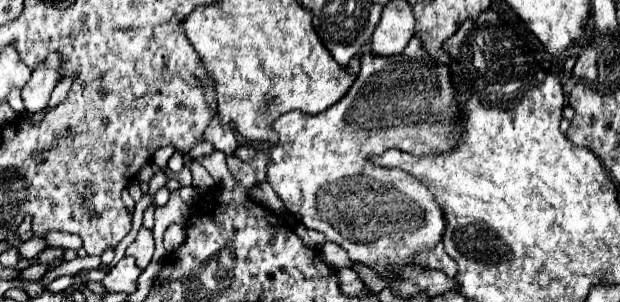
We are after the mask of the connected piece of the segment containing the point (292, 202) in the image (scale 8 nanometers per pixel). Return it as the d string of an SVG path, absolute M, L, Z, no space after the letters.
M412 38L410 44L406 46L406 50L402 54L396 54L396 56L376 56L376 54L366 50L362 54L362 70L360 70L356 82L352 84L348 94L338 104L334 104L332 108L328 108L326 112L316 114L316 116L304 114L300 110L292 110L292 112L280 116L274 122L274 130L278 132L280 142L268 150L268 154L272 156L272 164L268 166L268 182L274 188L274 192L282 198L282 202L284 202L288 212L292 212L306 228L326 234L326 238L330 242L338 244L342 250L348 252L352 262L358 262L358 264L364 264L364 266L372 268L382 278L396 276L404 266L414 262L416 254L434 248L442 240L442 234L444 234L444 228L446 228L444 212L442 212L440 204L436 204L436 200L432 200L432 196L428 196L428 188L424 188L424 184L420 184L420 180L416 180L412 174L408 174L404 170L390 170L390 168L374 166L370 162L370 156L372 154L384 154L384 150L390 150L390 148L410 152L410 154L416 154L416 156L428 156L428 152L448 152L448 148L452 148L452 144L448 144L448 136L456 134L454 116L456 116L456 92L452 92L450 68L440 64L440 62L436 62L436 60L432 60L432 56L428 56L428 52L422 48L418 38Z

